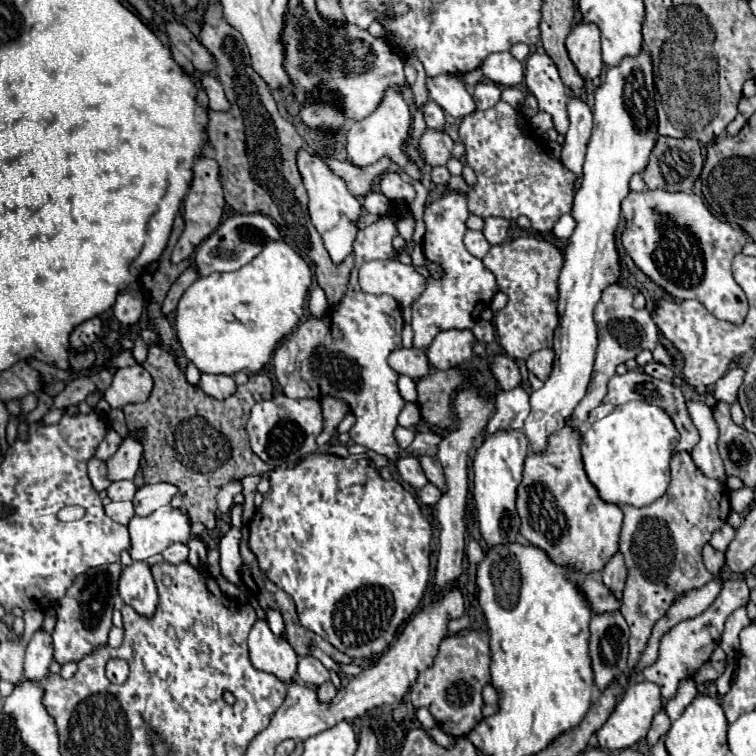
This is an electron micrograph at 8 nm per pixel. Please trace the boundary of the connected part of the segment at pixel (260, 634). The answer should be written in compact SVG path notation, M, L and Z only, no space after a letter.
M266 621L254 623L248 637L248 649L250 661L258 671L272 673L286 685L296 681L298 655L286 639L276 637L270 631Z

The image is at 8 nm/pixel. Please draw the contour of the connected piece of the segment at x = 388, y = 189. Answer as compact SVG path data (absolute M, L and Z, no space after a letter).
M388 172L381 179L378 189L391 201L403 201L410 204L416 197L413 186L405 182L396 172Z

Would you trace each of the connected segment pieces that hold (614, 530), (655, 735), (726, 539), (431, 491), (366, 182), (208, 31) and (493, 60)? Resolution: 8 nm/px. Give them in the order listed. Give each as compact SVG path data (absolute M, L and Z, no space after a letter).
M564 427L548 439L546 453L528 455L524 463L524 479L518 489L516 509L522 519L520 533L534 547L542 549L552 563L560 567L568 567L574 575L588 575L588 573L602 571L606 563L616 555L620 529L622 529L622 511L618 505L608 505L600 501L600 497L596 497L596 489L592 489L592 483L588 481L588 477L584 477L578 437L580 433L572 433L572 429Z
M660 709L660 711L654 715L652 727L650 727L650 731L648 731L648 737L646 737L648 745L654 745L660 737L664 737L664 735L668 733L670 725L672 725L672 721L670 721L670 717L668 717L666 709Z
M726 523L722 529L718 529L714 535L712 535L712 541L710 541L710 545L716 549L716 551L726 551L728 549L728 545L730 545L730 541L734 539L734 535L736 535L736 531Z
M428 483L424 489L420 489L420 493L418 493L418 497L420 497L420 501L424 503L424 505L430 505L430 507L434 507L438 501L440 501L440 497L442 497L442 493L432 485L432 483Z
M326 157L326 163L328 167L332 169L332 173L336 173L340 179L344 179L348 191L354 195L354 197L366 197L372 189L374 189L374 177L380 173L380 171L388 171L390 167L390 161L384 159L384 161L378 161L376 165L368 167L368 169L360 169L360 167L354 167L352 163L348 161L338 161L334 157Z
M210 3L204 11L204 23L200 27L200 41L208 47L218 63L218 81L224 85L226 97L232 103L228 113L216 113L208 109L208 145L204 157L212 157L220 165L220 183L226 203L236 213L262 213L274 219L284 241L300 251L302 259L316 267L318 287L324 289L328 305L336 307L348 287L348 275L354 265L352 257L344 265L334 265L322 239L308 217L308 193L302 183L302 175L296 165L300 149L308 149L308 143L300 137L296 127L288 123L276 107L276 101L258 73L250 65L246 43L238 29L226 23L222 17L222 5Z
M492 53L482 63L482 73L496 85L518 85L524 79L524 65L512 53Z

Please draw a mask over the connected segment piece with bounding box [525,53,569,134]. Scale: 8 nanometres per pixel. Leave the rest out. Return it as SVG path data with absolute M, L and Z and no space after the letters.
M546 53L530 55L525 61L525 83L536 95L539 110L550 114L555 130L565 134L569 126L568 88L562 83L556 66L550 60Z

